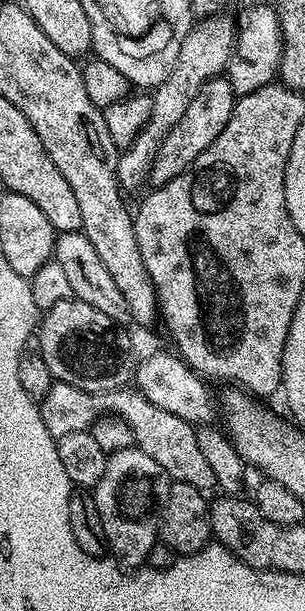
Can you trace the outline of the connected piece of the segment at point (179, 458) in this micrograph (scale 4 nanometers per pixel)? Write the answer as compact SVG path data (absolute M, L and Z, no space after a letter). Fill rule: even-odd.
M57 379L52 382L46 397L39 401L39 408L47 431L56 439L67 439L72 432L92 430L94 421L106 411L112 411L129 425L136 448L147 451L147 455L151 455L173 481L186 481L202 491L214 484L209 463L196 442L194 426L171 415L171 411L163 411L163 407L155 407L155 403L132 388L122 388L112 395L98 395Z

